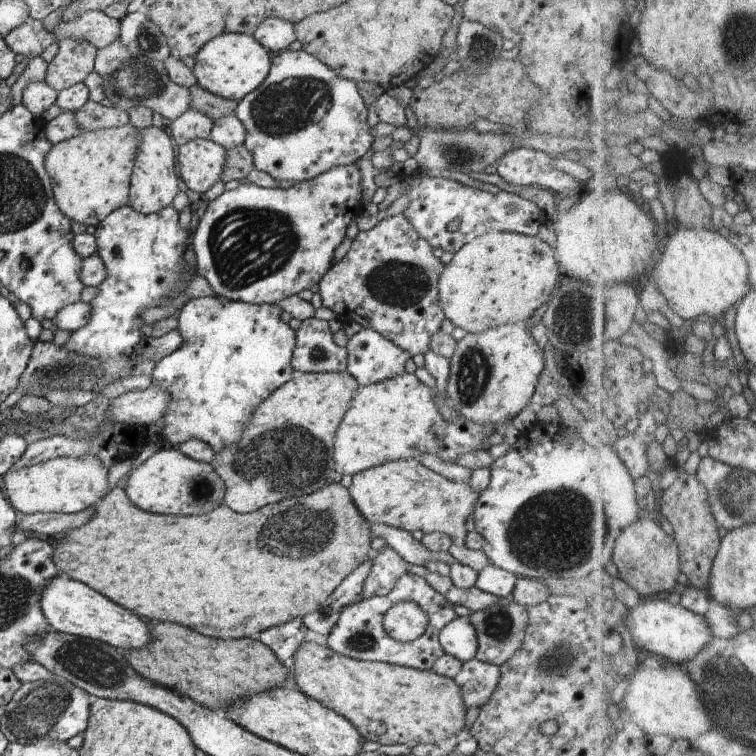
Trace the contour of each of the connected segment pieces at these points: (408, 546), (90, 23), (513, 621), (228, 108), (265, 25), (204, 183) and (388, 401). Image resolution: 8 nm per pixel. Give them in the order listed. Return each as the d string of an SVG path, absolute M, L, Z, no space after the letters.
M371 524L370 530L374 537L380 536L386 540L385 546L394 548L402 558L406 558L412 564L422 565L428 561L438 560L445 564L454 564L456 559L450 552L432 552L428 550L420 540L413 537L413 533L394 528L393 526L384 526L384 524Z
M90 11L76 20L61 20L51 34L56 41L66 36L74 40L86 40L99 49L118 40L121 34L121 21L106 15L104 11Z
M511 597L504 598L485 610L474 612L469 617L469 624L475 629L479 662L500 667L519 651L524 641L529 624L529 608L517 604Z
M197 84L191 87L190 92L192 92L190 109L200 111L214 122L220 120L220 118L224 118L224 116L234 116L236 114L236 107L239 101L216 96Z
M278 17L266 18L258 23L252 38L268 52L287 50L288 46L297 39L293 23Z
M194 138L179 146L178 167L181 180L195 192L203 194L224 172L226 149L213 140Z
M402 372L377 383L360 386L350 402L350 408L334 434L334 470L344 476L354 476L363 470L395 460L420 460L425 453L438 455L446 436L448 421L436 409L434 399L437 392L424 385L414 373Z

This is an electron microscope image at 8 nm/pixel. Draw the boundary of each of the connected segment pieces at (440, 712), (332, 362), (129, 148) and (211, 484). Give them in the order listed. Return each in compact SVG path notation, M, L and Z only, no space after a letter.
M312 642L298 644L294 652L291 678L300 691L349 719L362 738L406 744L413 749L422 744L455 741L466 728L468 708L453 679L396 664L348 658Z
M311 317L303 320L295 332L292 355L295 373L347 372L346 347L334 343L328 321Z
M126 124L120 128L78 133L72 138L53 145L44 158L44 168L52 182L56 206L72 222L80 222L87 227L90 225L97 227L111 212L128 205L133 166L138 156L138 144L140 144L140 128Z
M162 443L160 449L130 472L124 492L130 498L130 502L140 506L142 510L150 510L156 514L160 512L160 514L184 514L186 516L186 514L206 514L218 508L224 502L224 490L226 490L224 481L216 474L211 464L192 460L184 456L184 453L180 452L177 447Z

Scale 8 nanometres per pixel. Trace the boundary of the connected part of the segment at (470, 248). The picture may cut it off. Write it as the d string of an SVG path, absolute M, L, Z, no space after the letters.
M495 232L476 238L453 254L451 262L445 265L438 280L439 304L454 326L468 333L481 333L496 326L524 323L544 302L549 302L559 281L560 268L553 245L537 236Z

